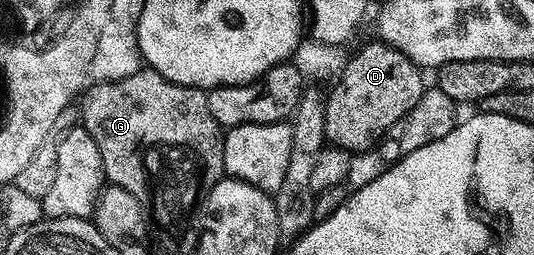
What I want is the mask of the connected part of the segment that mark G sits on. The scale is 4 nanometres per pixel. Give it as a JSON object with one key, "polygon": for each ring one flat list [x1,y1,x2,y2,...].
{"polygon":[[140,69,133,77,108,83,92,82,81,95,81,125,97,141,101,149,103,174,108,184,133,193,133,197,143,195,143,175,139,175,139,143,151,143,151,139,175,139,175,143,199,143,203,147,203,159,207,159,207,183,217,185,224,178,223,136,224,128,209,113,207,91,197,87,177,85,161,73,150,69]]}

